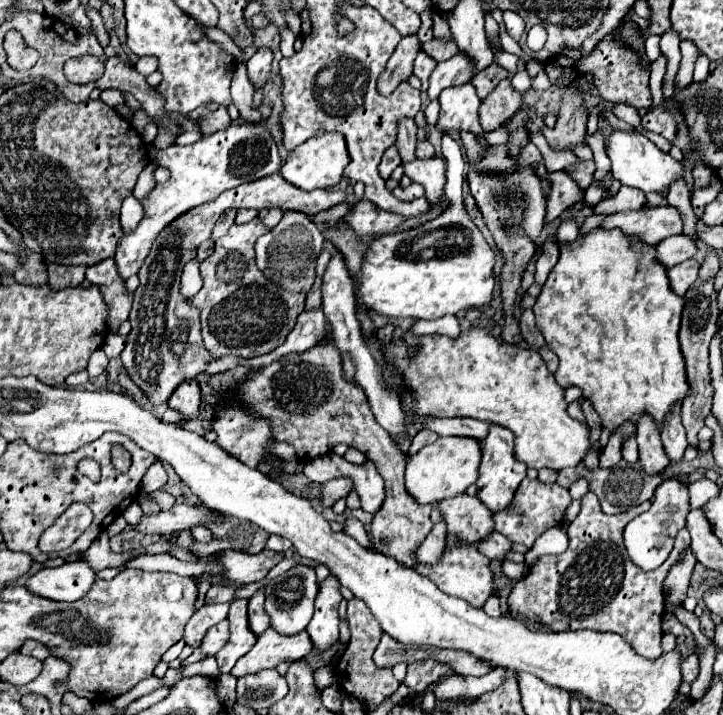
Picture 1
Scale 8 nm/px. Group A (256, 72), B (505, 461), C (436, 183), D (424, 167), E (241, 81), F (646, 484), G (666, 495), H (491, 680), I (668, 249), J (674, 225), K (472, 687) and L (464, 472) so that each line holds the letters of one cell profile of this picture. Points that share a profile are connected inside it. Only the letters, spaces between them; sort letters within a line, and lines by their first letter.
A
B
C D
E
F
G
H K
I
J
L

